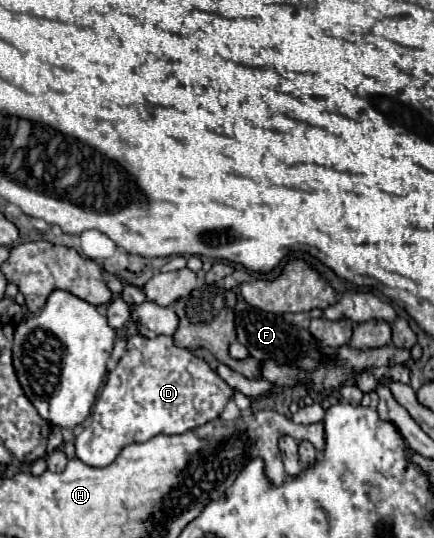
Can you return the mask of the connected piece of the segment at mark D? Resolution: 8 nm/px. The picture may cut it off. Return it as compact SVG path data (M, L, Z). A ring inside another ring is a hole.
M133 335L127 341L125 355L119 359L117 367L107 375L107 385L93 407L91 423L75 439L77 457L91 467L107 467L115 461L115 457L125 445L143 443L155 435L187 433L199 425L217 419L231 397L233 389L229 391L229 385L215 371L211 371L205 361L195 357L191 351L177 347L171 337L161 335L155 339L147 339L143 335Z

